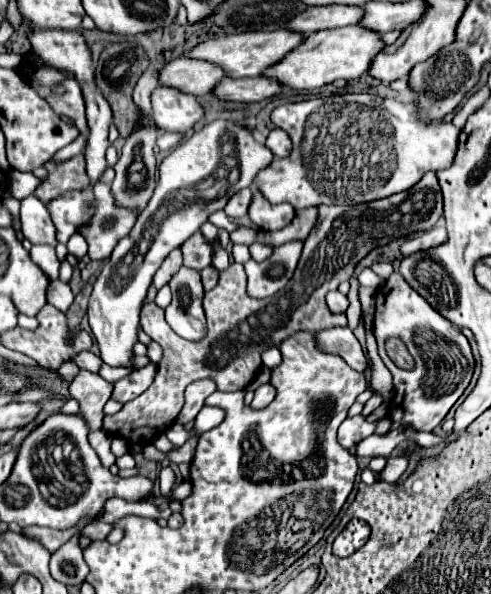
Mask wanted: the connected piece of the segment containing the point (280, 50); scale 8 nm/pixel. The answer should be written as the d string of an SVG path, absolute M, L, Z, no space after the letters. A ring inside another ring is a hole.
M272 30L272 32L244 32L244 34L230 34L220 36L214 40L206 40L204 44L196 46L188 56L214 62L224 68L228 78L244 78L244 76L262 76L266 68L274 66L284 58L288 52L292 52L300 42L304 42L306 34L292 32L292 30Z

